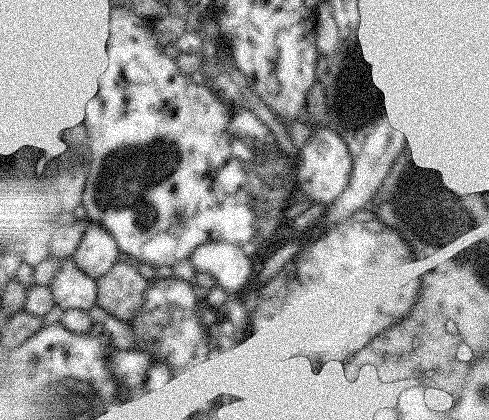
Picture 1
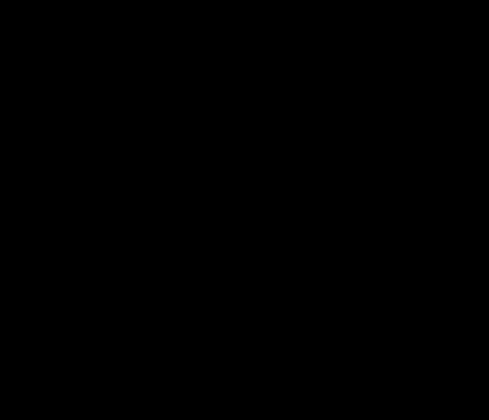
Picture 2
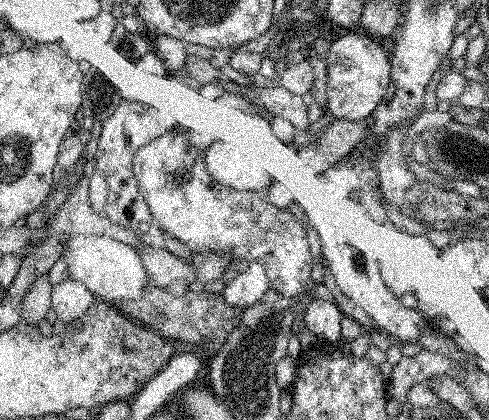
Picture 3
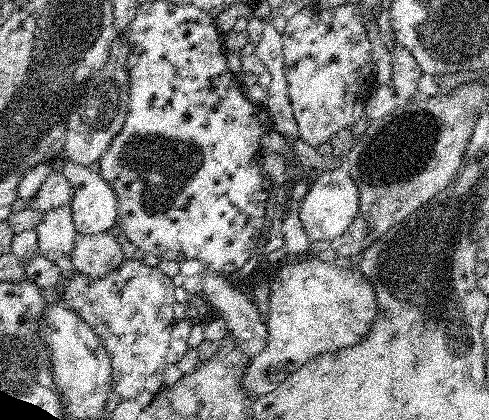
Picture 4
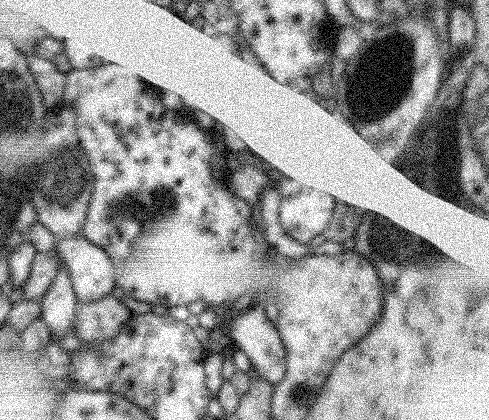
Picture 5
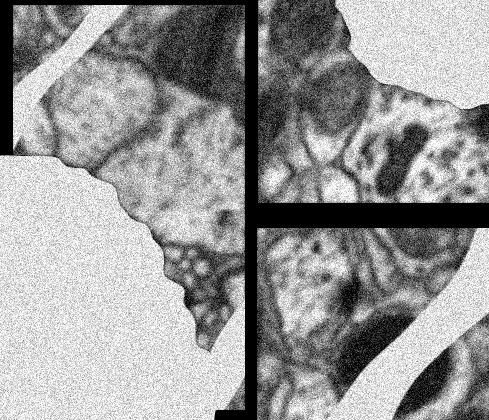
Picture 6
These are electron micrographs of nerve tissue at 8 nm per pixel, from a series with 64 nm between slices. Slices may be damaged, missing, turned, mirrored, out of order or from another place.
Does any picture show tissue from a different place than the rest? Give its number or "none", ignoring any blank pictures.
3

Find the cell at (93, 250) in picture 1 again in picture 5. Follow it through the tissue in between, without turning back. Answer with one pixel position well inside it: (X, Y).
(91, 272)

